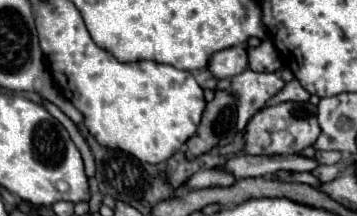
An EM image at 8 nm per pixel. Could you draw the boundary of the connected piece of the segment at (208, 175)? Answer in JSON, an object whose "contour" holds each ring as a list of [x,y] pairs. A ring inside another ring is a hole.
{"contour":[[[202,170],[190,178],[190,188],[212,188],[212,186],[232,186],[236,178],[224,170]]]}

